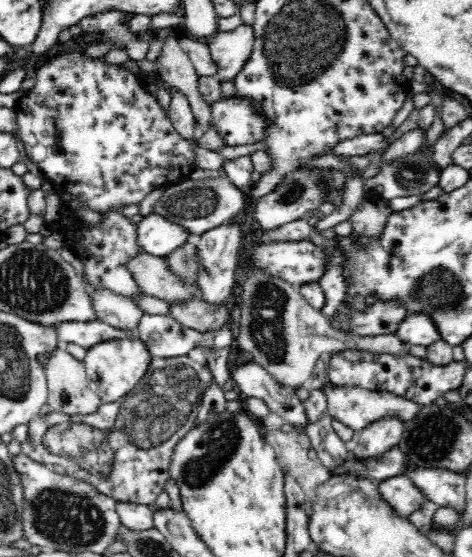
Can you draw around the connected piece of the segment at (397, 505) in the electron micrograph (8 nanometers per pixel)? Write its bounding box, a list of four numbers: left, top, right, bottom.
[377,474,426,520]

